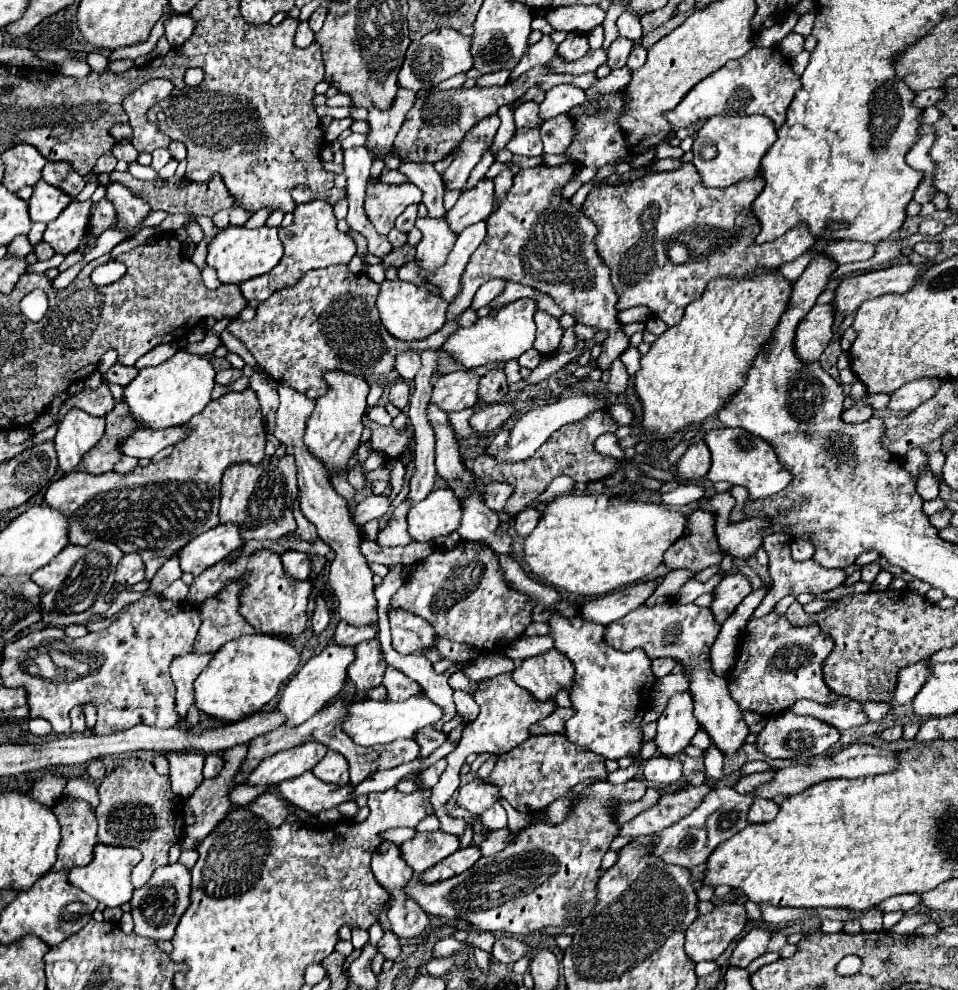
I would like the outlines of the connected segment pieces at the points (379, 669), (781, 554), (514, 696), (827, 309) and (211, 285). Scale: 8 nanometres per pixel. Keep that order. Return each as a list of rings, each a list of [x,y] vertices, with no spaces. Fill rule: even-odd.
[[[378,638],[364,640],[354,646],[354,662],[348,666],[348,678],[356,686],[354,704],[366,702],[366,690],[382,684],[382,674],[386,670],[386,660],[382,656],[382,648]]]
[[[772,534],[772,536],[766,536],[764,538],[764,550],[770,558],[768,562],[768,572],[774,580],[774,586],[770,588],[770,592],[764,596],[764,600],[760,602],[760,606],[754,610],[750,619],[760,618],[768,612],[772,612],[772,608],[776,606],[776,602],[780,598],[784,598],[786,594],[792,594],[792,596],[798,596],[802,592],[812,592],[812,594],[820,594],[820,592],[826,592],[826,590],[832,590],[836,586],[840,586],[844,580],[846,580],[846,574],[844,570],[840,568],[822,568],[820,564],[816,564],[814,560],[806,560],[806,562],[796,562],[790,558],[790,544],[788,544],[788,538],[784,534]]]
[[[504,672],[504,674],[498,674],[494,678],[488,678],[488,680],[480,680],[478,682],[478,688],[474,692],[474,700],[476,704],[480,706],[480,714],[476,720],[472,720],[470,724],[464,726],[464,732],[462,732],[462,740],[458,742],[458,746],[454,748],[454,752],[450,752],[446,756],[446,762],[448,762],[448,768],[446,772],[440,776],[438,784],[434,786],[434,810],[436,810],[436,816],[440,818],[440,830],[446,830],[450,834],[462,834],[464,832],[464,824],[450,818],[444,810],[444,804],[452,798],[452,794],[456,792],[460,780],[458,780],[458,774],[460,774],[460,766],[464,764],[466,756],[470,754],[478,754],[478,752],[490,752],[490,754],[504,754],[504,752],[510,752],[514,746],[518,746],[520,742],[524,742],[530,734],[528,734],[528,728],[550,716],[552,710],[554,710],[554,702],[538,702],[528,690],[520,688],[514,680],[512,680],[512,674],[510,672]]]
[[[830,304],[814,306],[796,326],[794,352],[802,362],[816,362],[832,340],[834,310]]]
[[[206,265],[204,269],[201,271],[201,277],[208,289],[216,289],[222,283],[218,279],[216,271],[211,268],[209,265]]]

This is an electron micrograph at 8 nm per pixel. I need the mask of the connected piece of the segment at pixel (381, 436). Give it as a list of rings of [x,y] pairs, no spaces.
[[[370,422],[372,430],[372,448],[386,454],[388,458],[398,458],[404,448],[412,444],[412,432],[406,428],[404,432],[396,432],[392,426],[380,426]]]

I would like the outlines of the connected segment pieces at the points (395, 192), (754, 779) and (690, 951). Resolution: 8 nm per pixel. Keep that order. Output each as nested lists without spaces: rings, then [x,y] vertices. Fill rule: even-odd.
[[[376,178],[368,180],[364,209],[378,234],[388,234],[394,220],[410,206],[422,202],[422,190],[412,182],[384,184]]]
[[[766,770],[766,772],[758,772],[758,774],[750,774],[746,778],[740,778],[736,784],[734,784],[734,790],[738,794],[748,794],[748,792],[754,792],[758,790],[760,786],[764,784],[770,784],[772,778],[774,778],[774,770]]]
[[[718,904],[710,914],[700,914],[686,930],[686,954],[692,964],[716,960],[726,946],[744,932],[746,912],[738,904]]]

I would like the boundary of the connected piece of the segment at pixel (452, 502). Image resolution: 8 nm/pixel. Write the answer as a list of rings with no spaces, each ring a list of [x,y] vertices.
[[[450,488],[434,490],[408,512],[408,532],[418,542],[432,542],[438,536],[448,536],[458,530],[460,522],[460,500]]]

